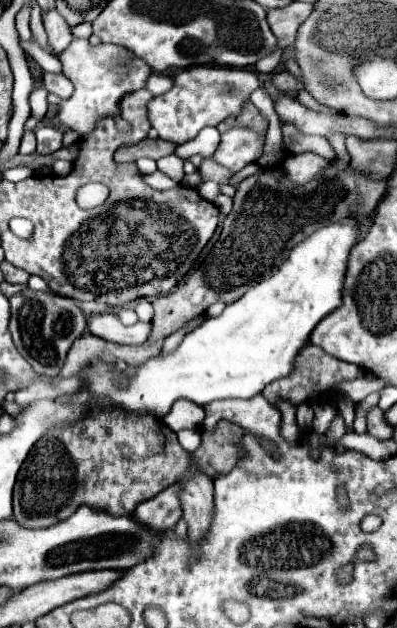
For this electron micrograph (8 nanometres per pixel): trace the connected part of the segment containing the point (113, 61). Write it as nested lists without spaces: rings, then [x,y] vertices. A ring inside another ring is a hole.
[[[73,39],[73,43],[59,55],[59,61],[63,65],[63,75],[73,83],[75,91],[69,99],[49,95],[49,101],[55,101],[57,105],[59,123],[77,131],[81,137],[87,137],[99,119],[117,117],[121,99],[143,89],[151,75],[151,67],[147,67],[147,63],[143,63],[143,59],[139,59],[131,49],[111,43],[99,43],[93,47],[87,39]]]

